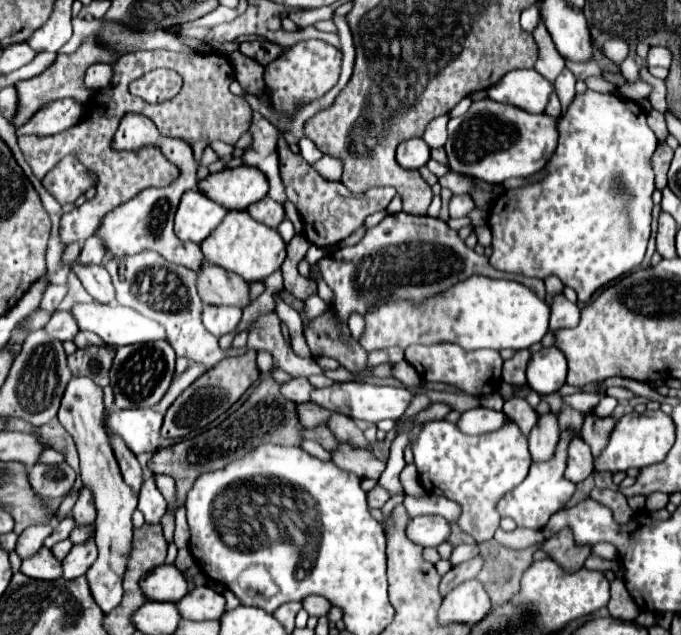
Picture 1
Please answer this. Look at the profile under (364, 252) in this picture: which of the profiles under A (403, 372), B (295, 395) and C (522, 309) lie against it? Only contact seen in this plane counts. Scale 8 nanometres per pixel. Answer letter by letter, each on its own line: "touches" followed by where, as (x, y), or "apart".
A: apart
B: apart
C: touches (455, 284)

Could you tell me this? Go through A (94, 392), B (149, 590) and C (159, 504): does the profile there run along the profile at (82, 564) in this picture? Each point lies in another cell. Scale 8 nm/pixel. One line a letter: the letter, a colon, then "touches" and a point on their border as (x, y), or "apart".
A: touches (96, 556)
B: apart
C: apart

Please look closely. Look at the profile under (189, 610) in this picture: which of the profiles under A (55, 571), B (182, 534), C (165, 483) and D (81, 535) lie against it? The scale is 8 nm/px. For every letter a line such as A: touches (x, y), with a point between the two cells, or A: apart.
A: apart
B: apart
C: apart
D: apart

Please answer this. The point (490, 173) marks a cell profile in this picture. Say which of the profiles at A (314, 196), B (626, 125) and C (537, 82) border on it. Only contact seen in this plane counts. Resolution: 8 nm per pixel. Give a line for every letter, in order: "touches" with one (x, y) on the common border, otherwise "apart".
A: apart
B: touches (557, 142)
C: touches (515, 106)

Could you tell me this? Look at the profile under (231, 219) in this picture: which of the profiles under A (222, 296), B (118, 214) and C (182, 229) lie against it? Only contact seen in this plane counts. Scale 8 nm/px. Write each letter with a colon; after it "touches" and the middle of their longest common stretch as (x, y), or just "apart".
A: touches (226, 270)
B: touches (201, 250)
C: touches (215, 227)

